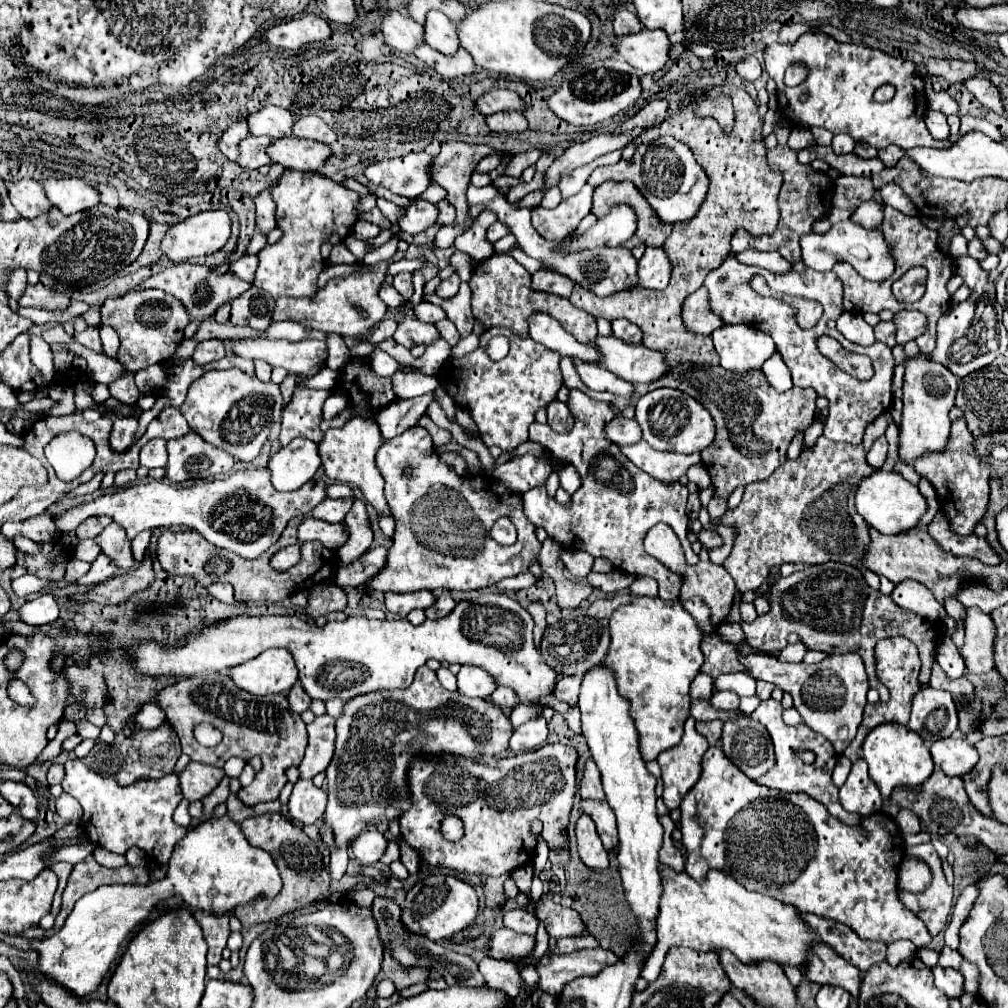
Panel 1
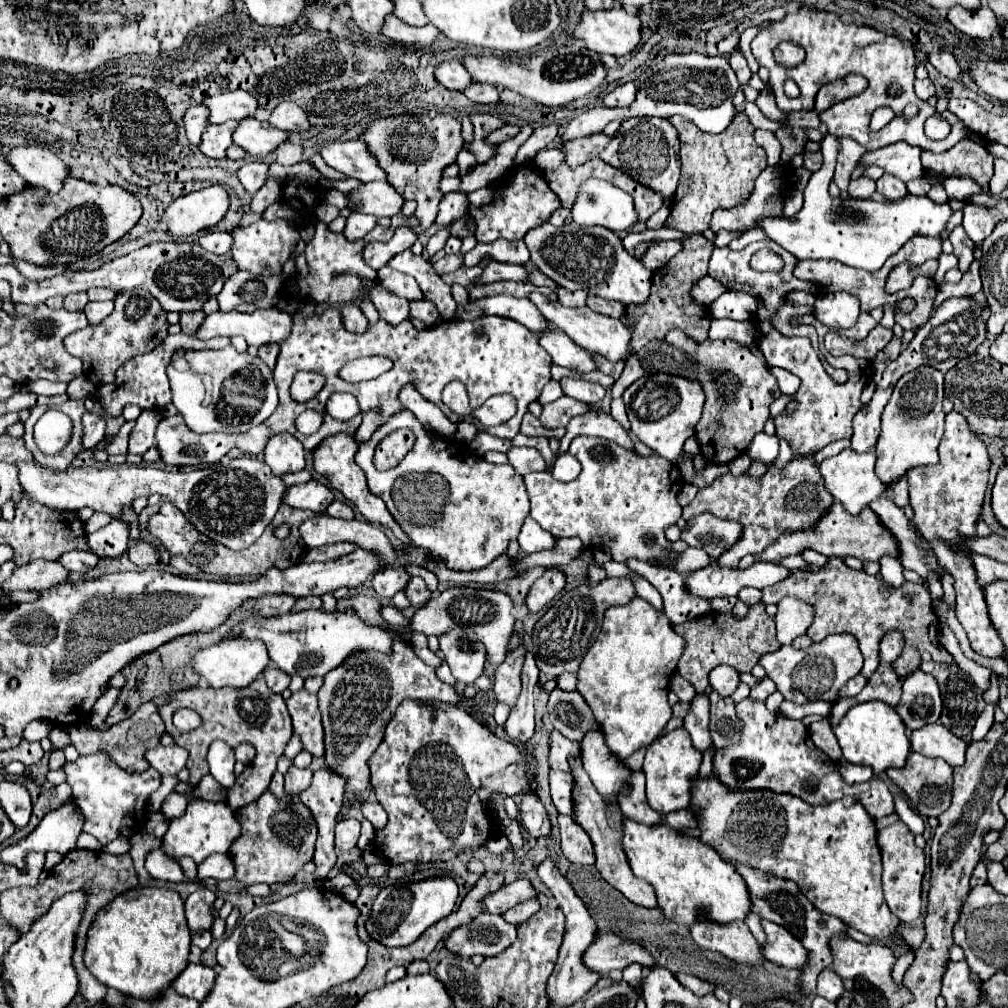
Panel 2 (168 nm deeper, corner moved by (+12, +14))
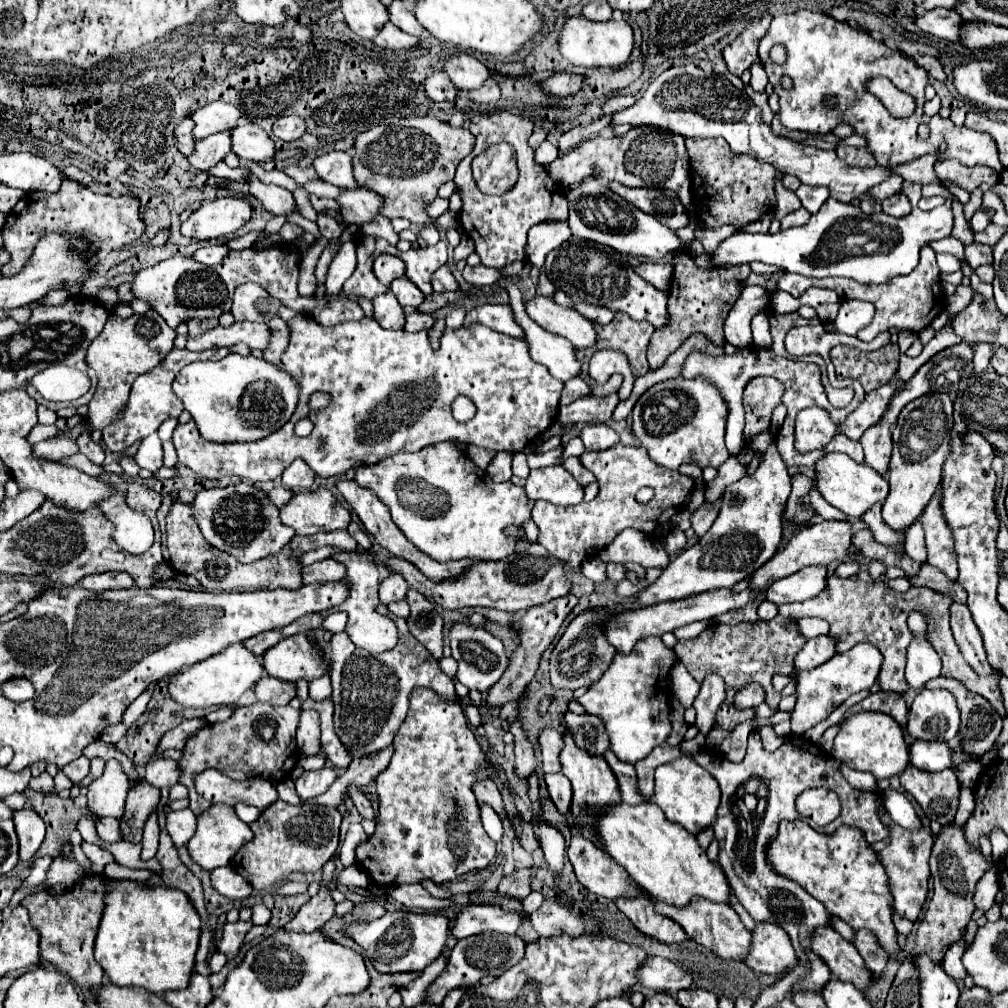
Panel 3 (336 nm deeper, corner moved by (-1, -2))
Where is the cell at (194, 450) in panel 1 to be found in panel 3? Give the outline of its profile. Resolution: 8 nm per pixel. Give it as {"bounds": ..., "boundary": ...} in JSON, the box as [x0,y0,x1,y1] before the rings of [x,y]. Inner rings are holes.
{"bounds":[172,316,564,482],"boundary":[[[296,316],[286,324],[290,338],[282,356],[282,368],[290,372],[292,378],[300,384],[300,402],[292,414],[292,420],[288,420],[284,428],[272,432],[272,436],[244,444],[206,442],[198,434],[198,428],[192,420],[178,424],[172,442],[176,446],[180,464],[188,466],[194,474],[210,480],[218,480],[222,476],[238,476],[250,482],[264,482],[282,476],[292,460],[302,458],[318,476],[330,478],[346,474],[350,468],[382,462],[384,458],[398,452],[418,452],[420,448],[442,440],[476,444],[488,450],[504,450],[514,454],[544,434],[552,420],[558,416],[556,406],[564,384],[552,378],[544,366],[532,362],[528,356],[528,344],[524,340],[504,336],[486,326],[472,324],[470,328],[444,328],[440,336],[440,348],[432,350],[428,330],[414,334],[406,330],[384,330],[374,318],[362,318],[358,322],[344,322],[326,328],[306,316]],[[320,390],[330,396],[330,404],[322,410],[312,410],[308,406],[310,396]],[[458,394],[468,396],[478,410],[476,416],[468,422],[458,422],[452,416],[452,402]],[[300,418],[310,418],[314,422],[314,430],[306,438],[298,438],[294,434],[294,424]]]}

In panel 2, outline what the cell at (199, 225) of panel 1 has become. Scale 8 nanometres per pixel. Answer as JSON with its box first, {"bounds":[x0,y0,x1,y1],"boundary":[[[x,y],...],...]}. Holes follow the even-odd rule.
{"bounds":[161,186,229,238],"boundary":[[[211,186],[199,192],[177,198],[161,216],[167,232],[177,238],[187,238],[213,228],[227,212],[229,196],[221,186]]]}

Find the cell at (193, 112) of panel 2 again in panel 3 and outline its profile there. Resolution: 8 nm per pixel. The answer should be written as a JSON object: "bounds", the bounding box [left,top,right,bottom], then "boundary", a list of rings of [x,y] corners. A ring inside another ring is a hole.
{"bounds":[174,118,194,154],"boundary":[[[184,118],[176,130],[174,130],[174,140],[176,140],[176,148],[178,152],[182,154],[192,154],[192,144],[194,144],[194,136],[192,136],[192,128],[194,128],[194,122],[190,118]]]}

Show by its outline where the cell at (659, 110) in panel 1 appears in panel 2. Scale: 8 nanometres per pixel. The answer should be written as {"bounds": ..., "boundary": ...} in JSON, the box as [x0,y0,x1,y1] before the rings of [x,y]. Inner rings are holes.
{"bounds":[603,82,637,108],"boundary":[[[633,82],[621,84],[621,86],[617,86],[613,92],[609,92],[609,94],[603,98],[603,104],[609,106],[609,108],[633,104],[633,102],[635,102],[635,92],[637,92],[637,86],[635,86]]]}

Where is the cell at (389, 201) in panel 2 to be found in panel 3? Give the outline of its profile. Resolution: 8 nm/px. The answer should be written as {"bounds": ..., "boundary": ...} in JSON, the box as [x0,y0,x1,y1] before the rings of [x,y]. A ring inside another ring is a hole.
{"bounds":[336,188,382,224],"boundary":[[[368,188],[342,190],[336,202],[348,224],[370,222],[378,214],[378,208],[382,206],[382,198]]]}

